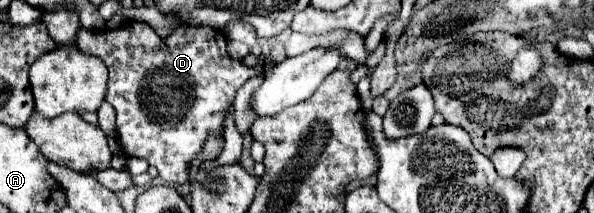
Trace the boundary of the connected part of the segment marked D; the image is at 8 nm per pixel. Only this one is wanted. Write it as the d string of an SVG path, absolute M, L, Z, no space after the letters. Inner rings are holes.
M126 22L126 26L102 32L80 26L76 46L80 46L80 50L86 54L98 56L108 68L106 100L116 110L116 132L122 150L128 156L144 158L148 164L156 166L166 184L188 182L188 166L202 150L206 138L224 130L224 108L234 102L236 90L248 78L258 76L258 68L248 68L226 52L224 34L208 26L194 26L192 30L178 28L170 38L166 38L166 42L160 40L154 28L150 28L146 22Z

